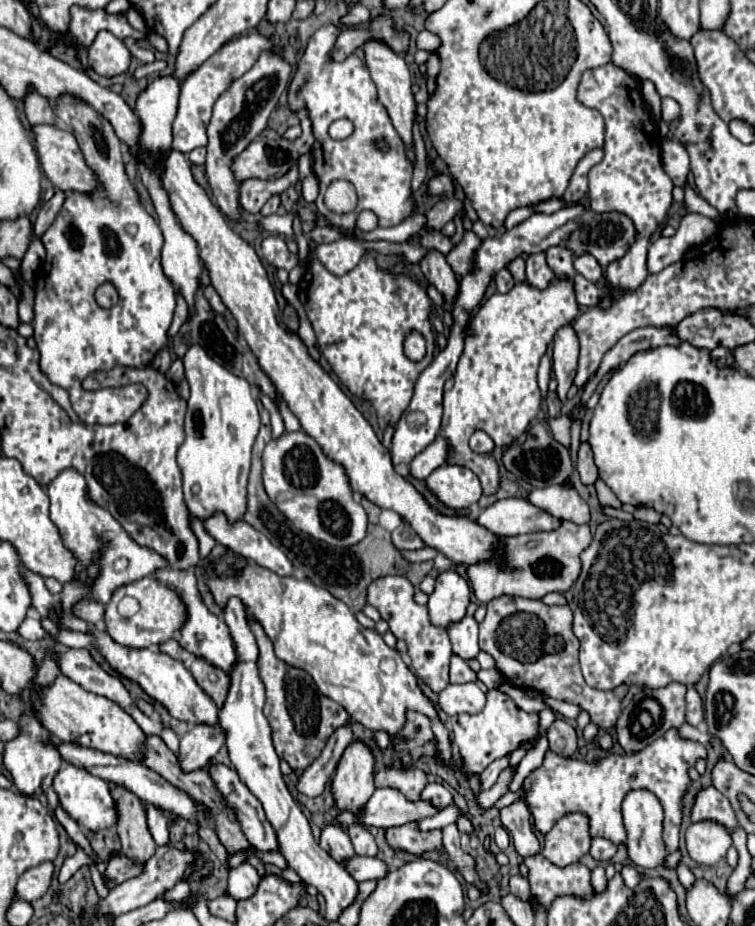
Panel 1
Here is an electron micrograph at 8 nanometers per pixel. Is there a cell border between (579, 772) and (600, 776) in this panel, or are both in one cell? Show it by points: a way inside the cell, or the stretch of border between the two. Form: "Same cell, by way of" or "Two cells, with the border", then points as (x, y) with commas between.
Same cell, by way of (585, 776)

